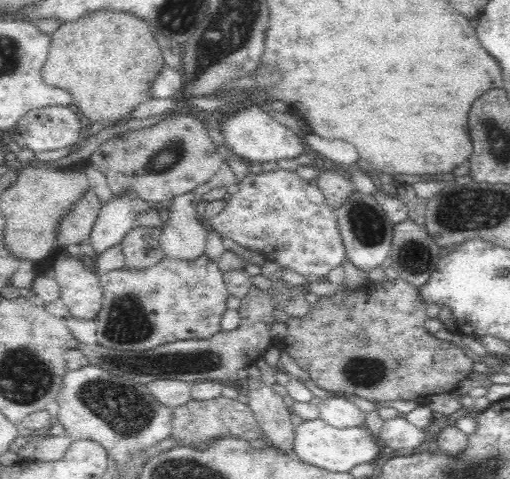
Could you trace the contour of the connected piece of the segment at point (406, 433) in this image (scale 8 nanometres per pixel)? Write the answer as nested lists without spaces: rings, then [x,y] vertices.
[[[401,414],[383,422],[379,437],[383,446],[389,446],[394,450],[404,450],[404,452],[414,450],[429,438],[428,430],[416,428]]]

